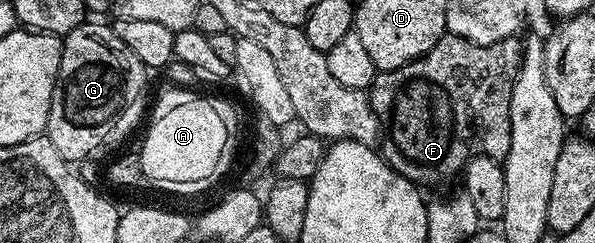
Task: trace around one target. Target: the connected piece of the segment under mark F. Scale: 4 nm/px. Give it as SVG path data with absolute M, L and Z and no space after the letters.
M445 34L425 56L419 56L416 60L411 60L406 66L398 66L389 72L377 71L376 80L371 88L367 89L368 98L374 110L374 114L378 118L382 129L382 139L378 144L378 151L384 160L398 174L405 176L407 180L412 181L417 186L425 186L424 184L444 184L447 180L452 180L463 173L466 162L471 156L479 156L481 154L503 161L506 154L510 150L510 94L512 87L516 81L516 75L520 69L520 61L522 59L522 44L516 36L506 38L502 42L494 42L490 46L478 46L474 42L466 42L466 38L458 38Z

